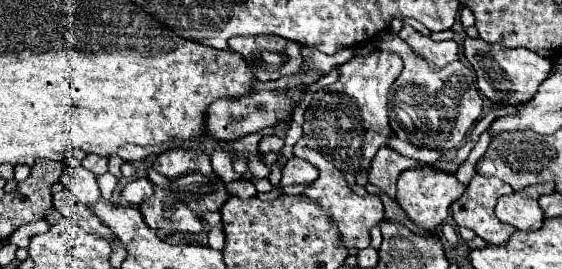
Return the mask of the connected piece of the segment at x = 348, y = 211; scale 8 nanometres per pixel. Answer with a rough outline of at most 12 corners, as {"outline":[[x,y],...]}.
{"outline":[[299,139],[293,153],[319,169],[303,197],[339,227],[343,245],[369,247],[385,211],[377,195],[359,197],[341,171]]}

